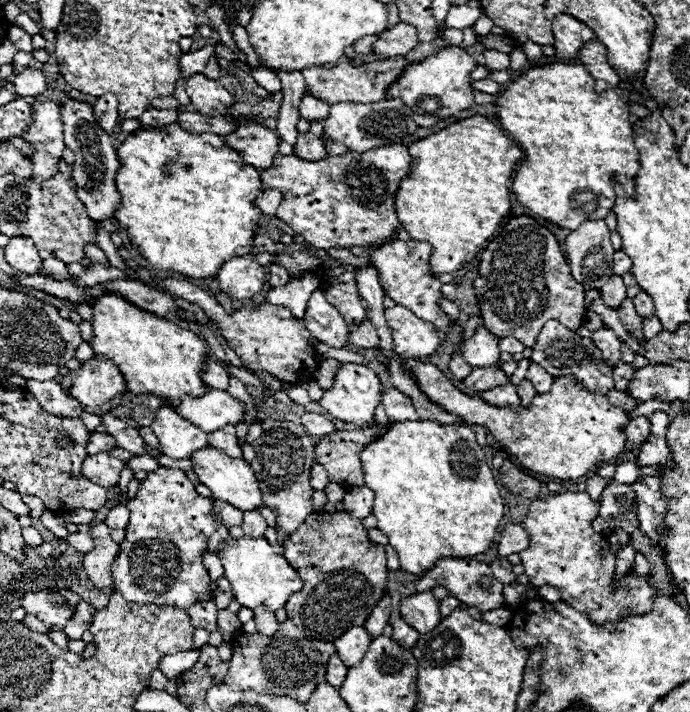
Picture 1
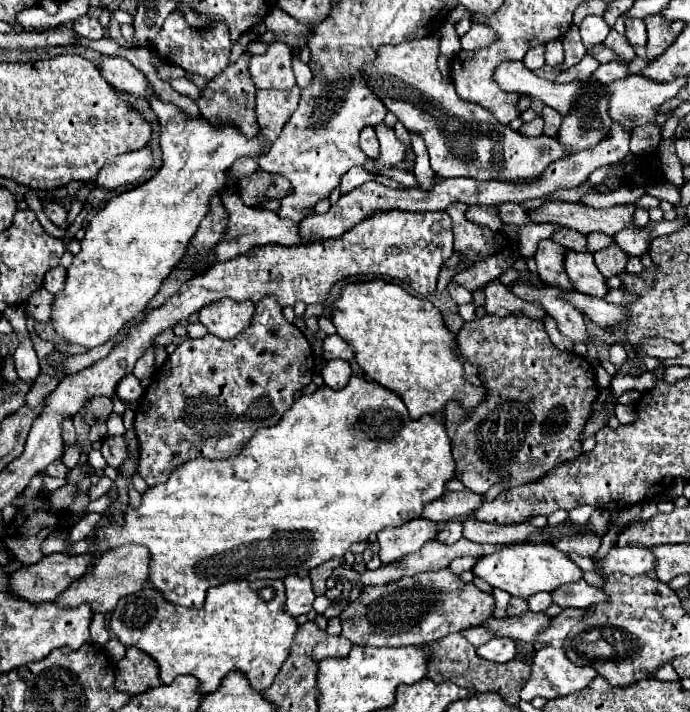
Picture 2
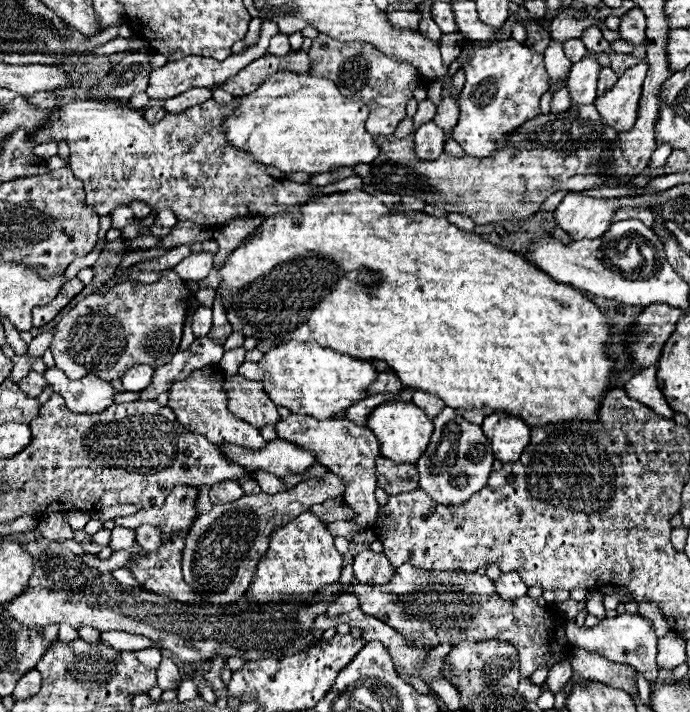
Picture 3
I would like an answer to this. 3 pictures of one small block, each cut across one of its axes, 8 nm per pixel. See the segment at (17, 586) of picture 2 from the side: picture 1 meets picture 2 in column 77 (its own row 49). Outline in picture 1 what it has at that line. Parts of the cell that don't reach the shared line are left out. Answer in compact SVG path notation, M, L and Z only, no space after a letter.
M558 14L554 24L552 24L552 32L554 32L554 50L558 58L576 58L580 48L588 42L594 40L594 32L578 22L576 18L568 16L568 14Z

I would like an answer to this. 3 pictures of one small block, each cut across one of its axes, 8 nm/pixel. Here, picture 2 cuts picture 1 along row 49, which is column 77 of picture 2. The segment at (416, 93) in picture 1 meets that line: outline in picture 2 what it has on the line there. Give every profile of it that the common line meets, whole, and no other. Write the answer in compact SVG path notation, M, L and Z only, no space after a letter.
M78 444L66 446L62 460L64 460L64 464L66 464L68 468L74 468L74 466L80 462L80 446L78 446Z

